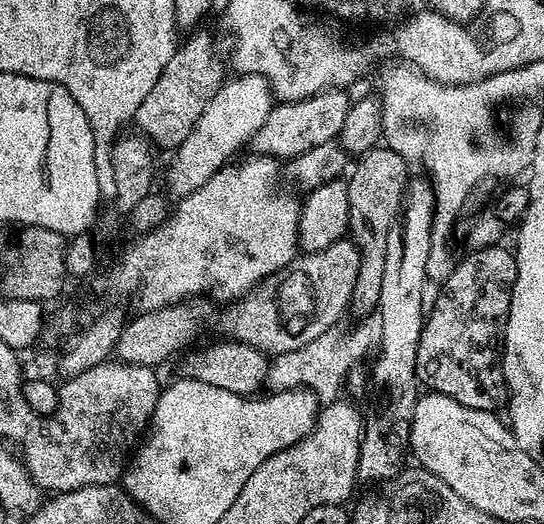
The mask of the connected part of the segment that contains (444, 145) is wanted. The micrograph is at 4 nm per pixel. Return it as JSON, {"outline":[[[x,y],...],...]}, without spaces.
{"outline":[[[395,61],[382,72],[381,130],[383,143],[408,162],[421,162],[424,171],[434,188],[434,227],[432,228],[432,244],[428,252],[426,276],[431,283],[438,284],[445,280],[452,269],[450,250],[446,245],[450,242],[450,233],[454,230],[454,221],[462,210],[462,205],[470,198],[470,193],[481,184],[482,178],[489,174],[498,174],[506,166],[506,154],[502,150],[481,150],[490,148],[496,142],[496,122],[494,110],[499,106],[518,102],[518,94],[490,94],[492,77],[470,85],[444,85],[432,80],[427,74],[419,72],[413,65],[404,61]]]}

